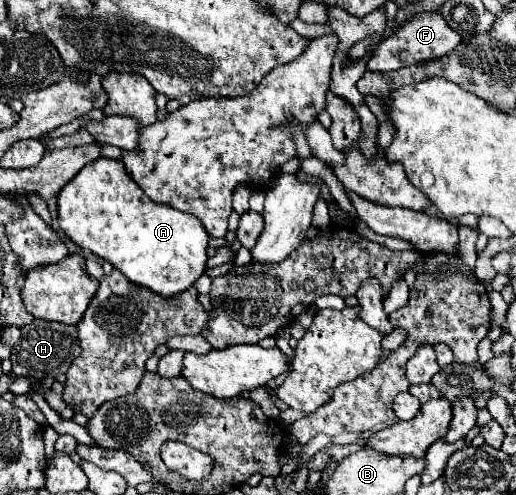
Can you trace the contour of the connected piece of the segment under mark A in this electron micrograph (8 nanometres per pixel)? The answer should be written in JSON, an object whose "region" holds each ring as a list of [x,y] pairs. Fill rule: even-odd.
{"region":[[[100,157],[88,163],[80,173],[68,181],[58,193],[58,225],[60,229],[80,247],[92,251],[94,255],[110,261],[118,271],[122,271],[132,283],[144,285],[162,297],[172,297],[188,289],[206,269],[206,247],[208,233],[200,225],[198,217],[180,213],[178,209],[154,203],[144,195],[144,191],[126,173],[124,163],[116,159]]]}

